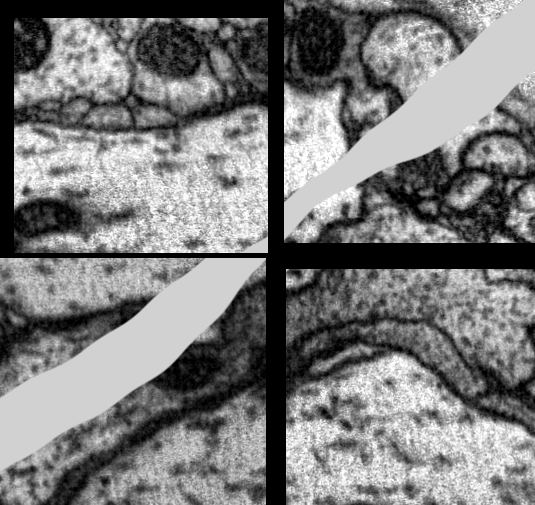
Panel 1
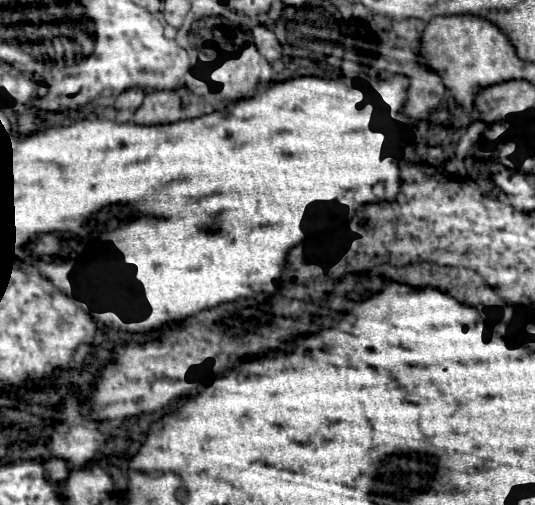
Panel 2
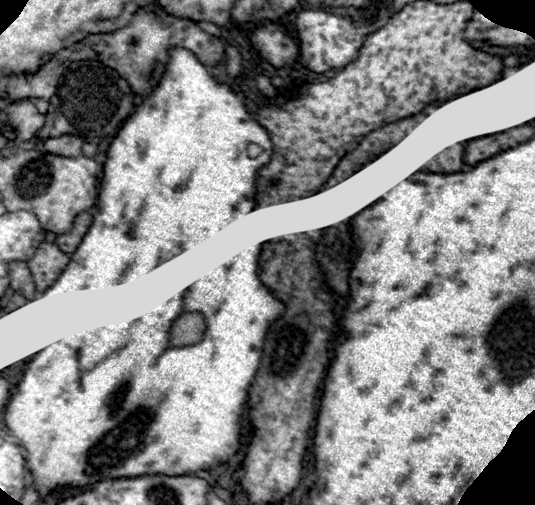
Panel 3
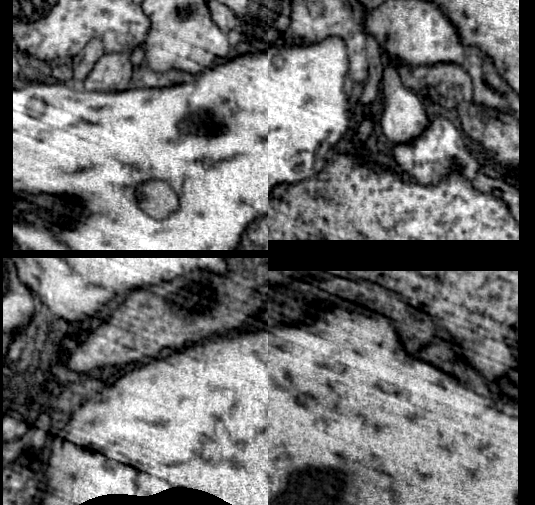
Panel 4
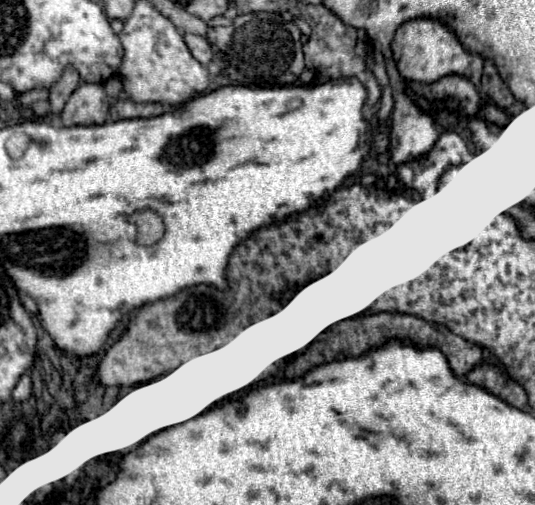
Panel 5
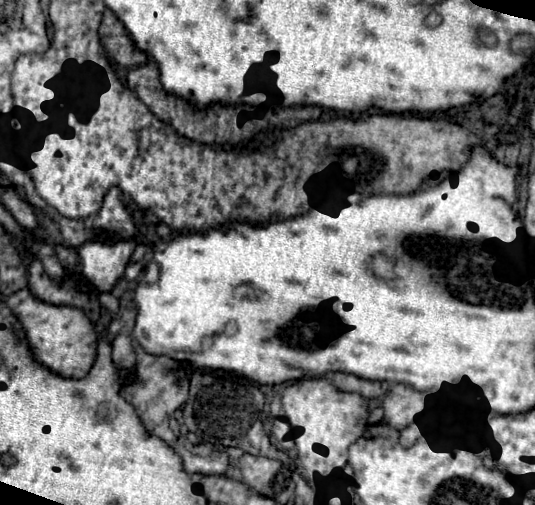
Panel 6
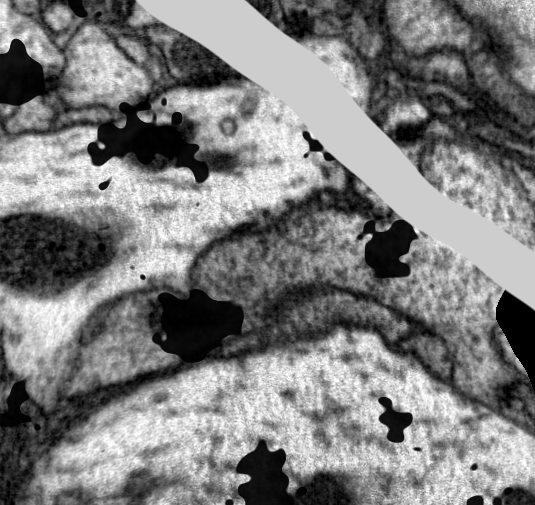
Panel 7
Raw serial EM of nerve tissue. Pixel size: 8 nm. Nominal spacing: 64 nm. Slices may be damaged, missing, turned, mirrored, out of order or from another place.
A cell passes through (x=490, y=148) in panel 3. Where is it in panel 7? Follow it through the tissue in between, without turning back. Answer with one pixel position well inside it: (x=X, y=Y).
(x=431, y=349)

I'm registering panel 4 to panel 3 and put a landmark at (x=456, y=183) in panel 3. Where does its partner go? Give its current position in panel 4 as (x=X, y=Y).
(x=396, y=359)

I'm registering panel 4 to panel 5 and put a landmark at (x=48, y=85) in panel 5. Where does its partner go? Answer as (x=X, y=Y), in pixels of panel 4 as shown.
(x=71, y=51)

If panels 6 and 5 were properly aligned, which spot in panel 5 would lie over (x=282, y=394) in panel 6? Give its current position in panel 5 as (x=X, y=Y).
(x=208, y=79)

